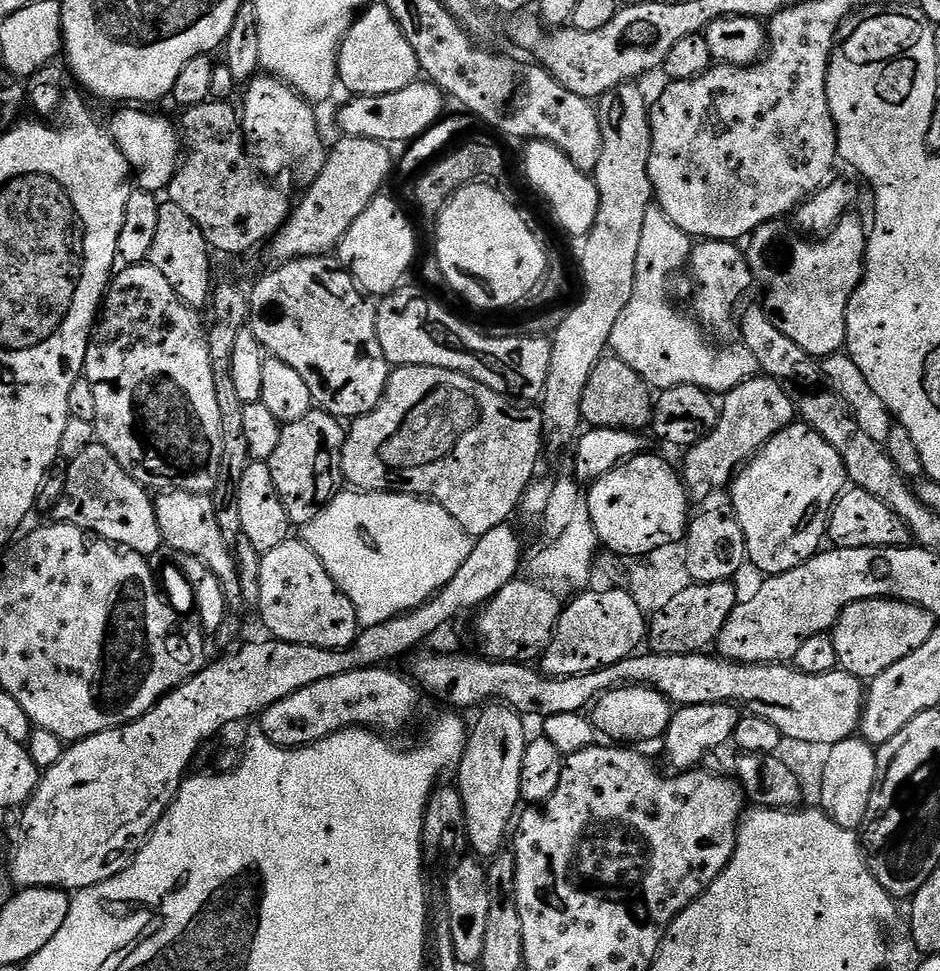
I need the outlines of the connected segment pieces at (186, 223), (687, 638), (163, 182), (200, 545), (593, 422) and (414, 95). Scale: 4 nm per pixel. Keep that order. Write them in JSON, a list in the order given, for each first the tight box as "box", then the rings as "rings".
[{"box":[147,202,213,310],"rings":[[[171,202],[161,203],[158,210],[158,226],[155,227],[154,246],[150,246],[147,263],[152,264],[154,270],[158,270],[165,276],[166,282],[170,282],[170,286],[174,286],[174,294],[178,294],[180,301],[193,310],[202,309],[203,304],[205,307],[213,295],[212,260],[208,255],[210,255],[210,249],[206,238],[202,234],[202,230],[198,230],[198,226],[194,226],[194,221],[179,206],[174,206]]]},{"box":[650,582,736,656],"rings":[[[732,582],[691,583],[682,594],[675,595],[662,610],[650,620],[651,651],[662,652],[665,656],[690,656],[703,653],[717,643],[720,631],[736,608],[736,590]]]},{"box":[110,106,182,194],"rings":[[[124,106],[110,123],[112,141],[122,150],[135,183],[145,192],[160,194],[174,178],[182,159],[182,137],[177,125],[164,116],[152,112],[139,112],[139,107]]]},{"box":[155,492,241,605],"rings":[[[161,492],[155,497],[156,517],[161,541],[172,552],[198,558],[216,575],[229,605],[241,603],[239,570],[233,549],[222,536],[211,495],[202,492]]]},{"box":[580,358,654,430],"rings":[[[605,358],[598,361],[590,378],[586,382],[586,394],[582,394],[580,418],[585,425],[594,428],[631,428],[644,430],[651,425],[654,396],[644,380],[630,368],[626,362],[617,358]]]},{"box":[336,82,446,146],"rings":[[[417,82],[394,94],[374,94],[373,96],[352,96],[340,108],[336,120],[340,123],[340,132],[354,138],[370,138],[382,144],[395,146],[407,145],[419,140],[430,128],[435,128],[441,119],[440,111],[446,103],[439,88],[431,82]]]}]

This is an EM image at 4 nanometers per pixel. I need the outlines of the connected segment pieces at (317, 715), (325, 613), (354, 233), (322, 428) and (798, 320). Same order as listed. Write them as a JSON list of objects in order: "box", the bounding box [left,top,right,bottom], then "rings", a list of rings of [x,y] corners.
[{"box":[258,666,422,748],"rings":[[[388,666],[363,668],[338,674],[334,678],[322,678],[322,682],[314,682],[311,686],[302,686],[302,690],[294,690],[294,694],[274,702],[274,706],[267,708],[259,717],[258,726],[264,731],[266,738],[270,738],[270,742],[280,748],[305,748],[308,744],[341,732],[344,728],[370,728],[384,734],[400,732],[415,718],[416,711],[420,708],[422,692],[407,675],[399,676],[390,669]]]},{"box":[260,538,358,648],"rings":[[[289,538],[282,546],[263,553],[261,562],[260,620],[269,637],[291,644],[319,648],[348,648],[358,635],[356,611],[346,594],[330,578],[326,566],[304,544],[303,539]]]},{"box":[338,194,416,298],"rings":[[[387,194],[378,195],[372,199],[370,206],[366,206],[366,210],[362,210],[358,218],[354,218],[354,226],[346,230],[346,234],[340,239],[338,245],[338,259],[341,265],[348,269],[352,279],[369,297],[376,296],[375,298],[383,298],[389,292],[394,292],[401,287],[403,280],[400,279],[407,274],[408,267],[411,266],[415,256],[416,232],[412,229],[407,214]]]},{"box":[266,410,346,525],"rings":[[[313,410],[296,422],[281,427],[278,447],[266,463],[293,525],[309,524],[341,487],[340,455],[344,449],[346,428],[340,424],[343,423],[330,413]]]},{"box":[746,214,869,358],"rings":[[[856,214],[844,215],[823,238],[805,238],[784,223],[783,219],[768,220],[746,240],[753,279],[766,288],[763,307],[774,326],[790,342],[802,346],[806,354],[817,358],[835,356],[848,342],[846,314],[850,298],[864,276],[869,229]]]}]

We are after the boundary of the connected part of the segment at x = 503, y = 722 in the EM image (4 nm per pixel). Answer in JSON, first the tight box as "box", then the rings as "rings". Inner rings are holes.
{"box":[454,702,529,858],"rings":[[[492,702],[481,707],[479,712],[476,725],[473,723],[468,733],[468,745],[464,747],[464,757],[460,759],[454,780],[466,810],[463,831],[473,848],[469,849],[477,857],[491,858],[505,847],[504,839],[507,836],[509,839],[510,825],[522,804],[522,758],[526,754],[529,737],[524,736],[525,717],[508,704]]]}

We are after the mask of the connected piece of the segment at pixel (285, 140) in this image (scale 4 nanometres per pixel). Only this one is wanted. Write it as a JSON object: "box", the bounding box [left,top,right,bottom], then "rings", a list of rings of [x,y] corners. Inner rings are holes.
{"box":[242,74,328,184],"rings":[[[257,74],[248,81],[243,92],[242,124],[245,129],[252,128],[252,133],[249,131],[246,136],[251,159],[261,160],[268,168],[285,168],[296,184],[313,184],[318,174],[322,174],[322,166],[326,166],[328,157],[328,148],[316,125],[316,112],[312,109],[315,107],[277,76]],[[264,128],[276,129],[267,132]]]}

